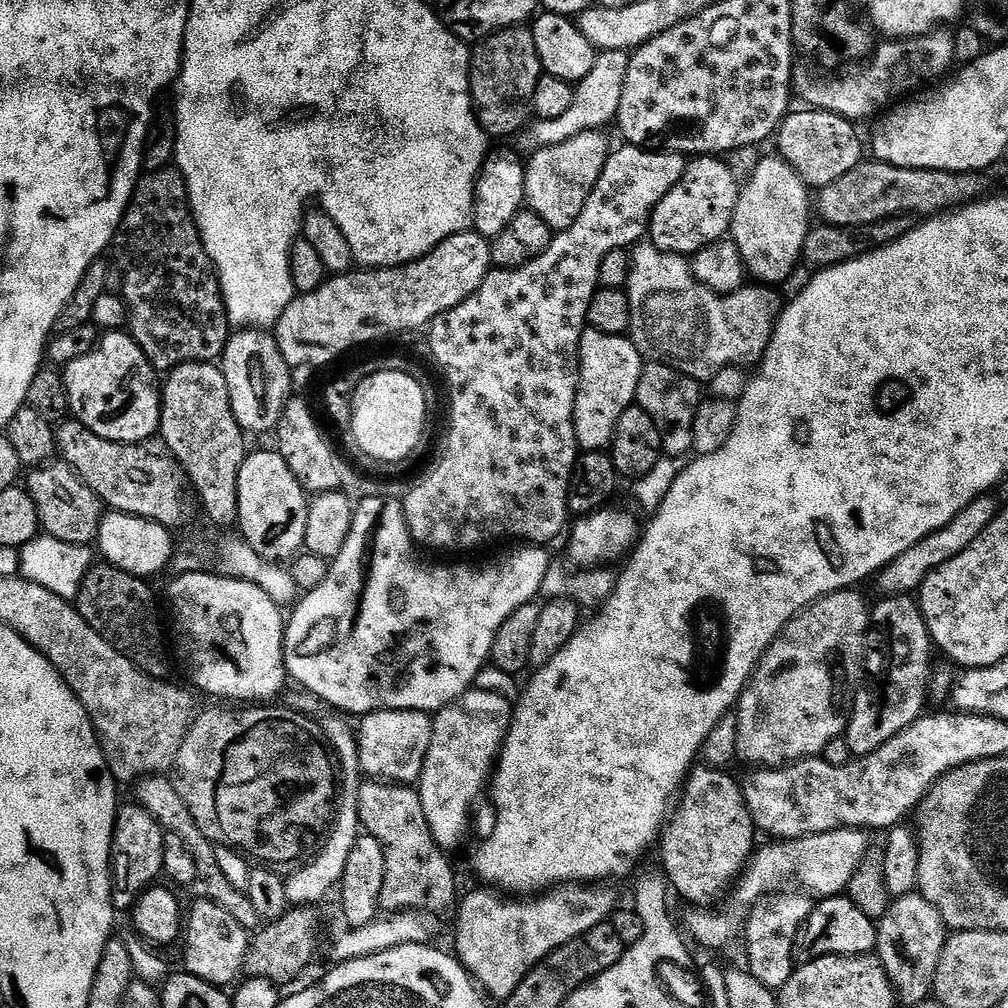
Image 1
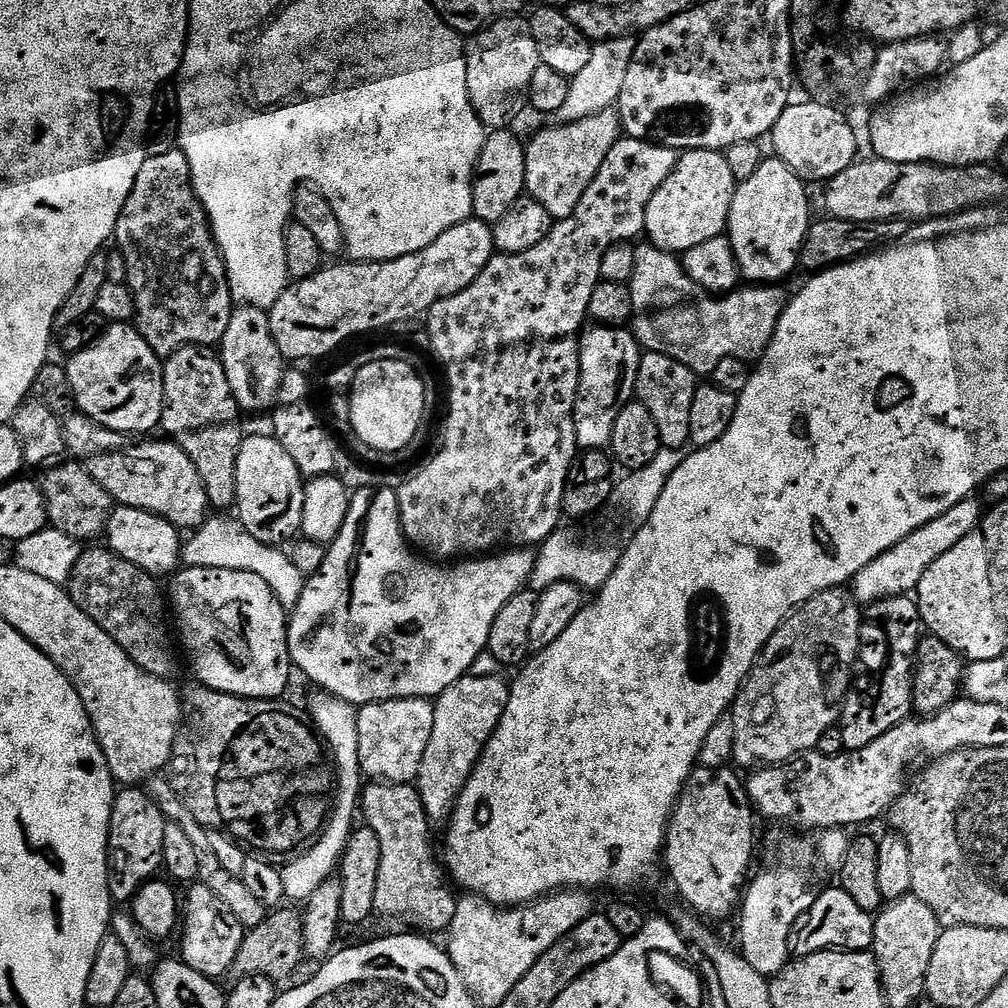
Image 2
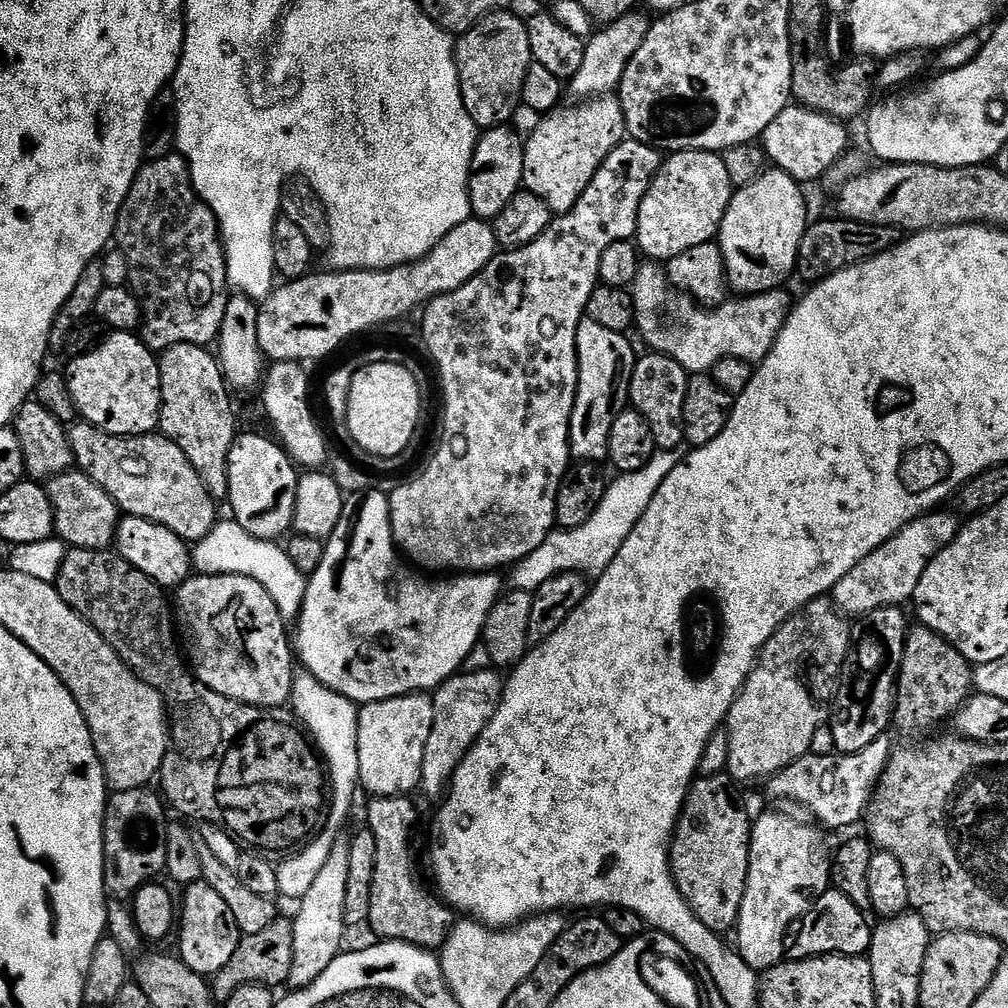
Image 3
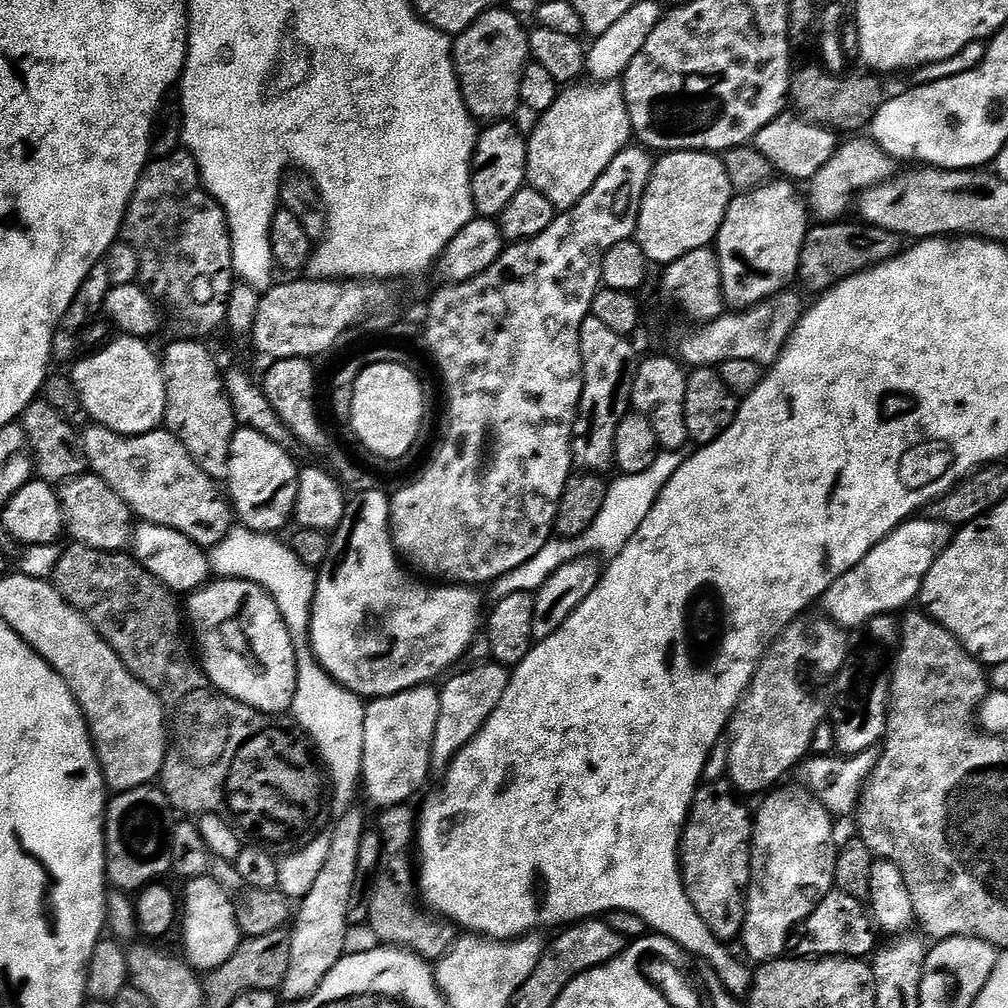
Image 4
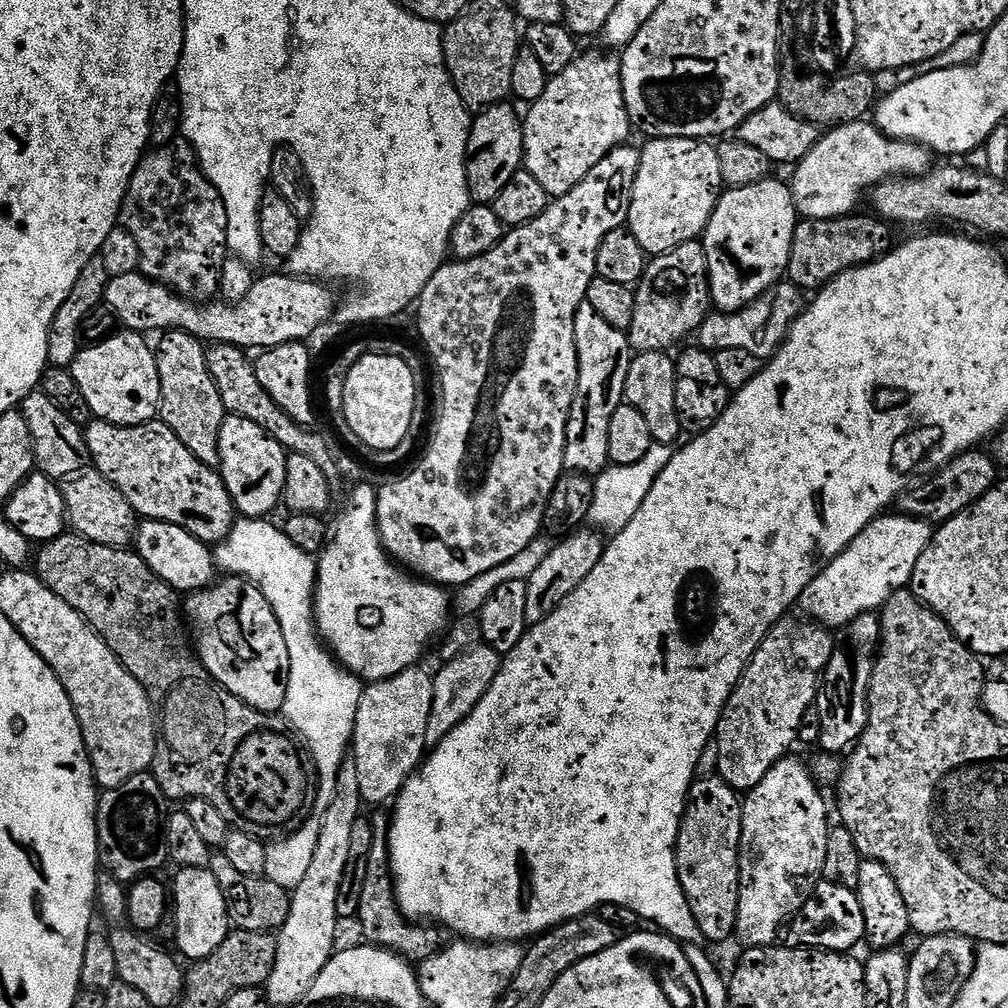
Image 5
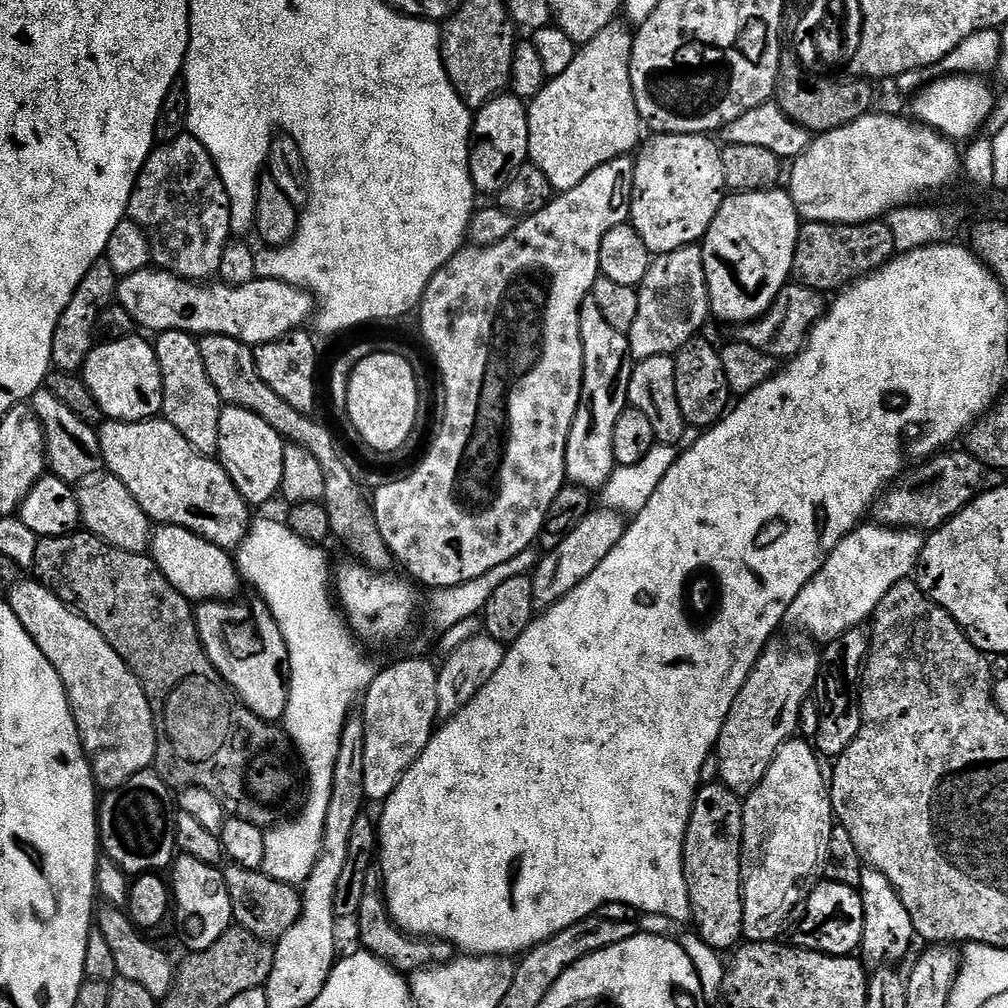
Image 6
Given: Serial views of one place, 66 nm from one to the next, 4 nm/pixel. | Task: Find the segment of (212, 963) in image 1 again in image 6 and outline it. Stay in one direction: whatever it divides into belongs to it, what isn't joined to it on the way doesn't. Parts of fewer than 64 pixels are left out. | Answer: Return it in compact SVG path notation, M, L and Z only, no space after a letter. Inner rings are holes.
M177 855L170 869L170 892L174 897L174 920L180 923L180 936L189 953L205 952L224 932L233 927L230 890L223 871L217 865L198 862L196 858Z

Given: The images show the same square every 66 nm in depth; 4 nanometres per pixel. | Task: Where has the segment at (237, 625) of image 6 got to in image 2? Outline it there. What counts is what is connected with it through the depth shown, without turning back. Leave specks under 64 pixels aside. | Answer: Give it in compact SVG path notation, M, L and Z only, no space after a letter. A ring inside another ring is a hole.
M181 567L175 573L176 581L172 584L172 596L170 592L170 608L176 611L176 620L180 623L180 640L184 643L184 648L188 651L188 660L192 663L192 668L196 671L196 676L201 685L206 688L212 688L215 692L225 692L231 696L243 696L245 700L270 700L275 701L276 696L280 696L288 688L288 679L294 673L292 655L288 652L288 622L285 605L280 603L262 578L258 574L249 572L239 572L238 570L226 570L225 568L189 568Z

